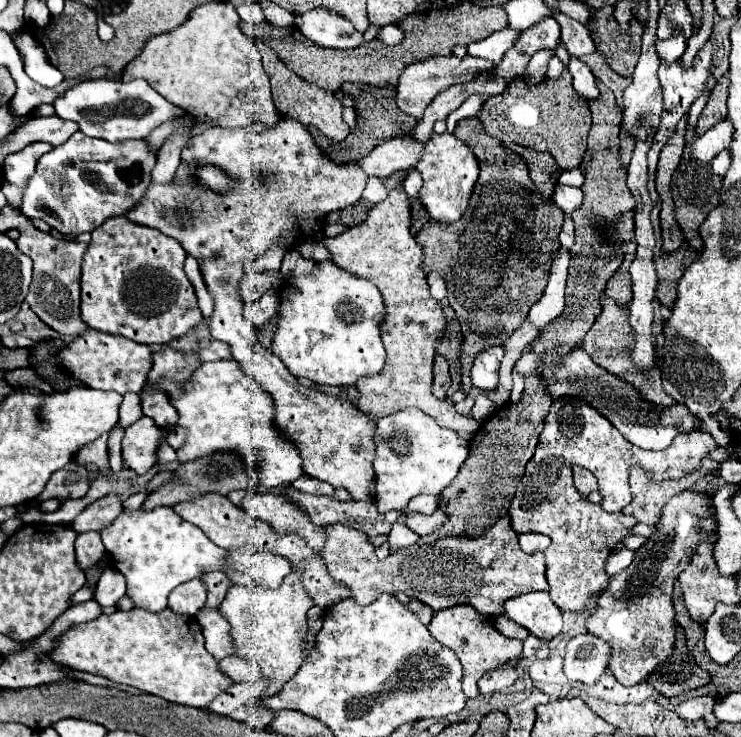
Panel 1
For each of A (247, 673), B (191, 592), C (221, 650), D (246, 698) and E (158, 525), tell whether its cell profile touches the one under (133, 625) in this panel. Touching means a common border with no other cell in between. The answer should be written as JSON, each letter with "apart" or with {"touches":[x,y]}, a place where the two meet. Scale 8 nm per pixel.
{"A":{"touches":[223,672]},"B":{"touches":[180,613]},"C":{"touches":[204,639]},"D":{"touches":[218,694]},"E":{"touches":[149,611]}}

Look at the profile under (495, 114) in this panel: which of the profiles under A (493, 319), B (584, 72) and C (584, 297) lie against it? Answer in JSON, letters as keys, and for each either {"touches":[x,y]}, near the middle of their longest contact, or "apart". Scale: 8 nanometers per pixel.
{"A":{"touches":[488,133]},"B":{"touches":[573,85]},"C":{"touches":[588,132]}}

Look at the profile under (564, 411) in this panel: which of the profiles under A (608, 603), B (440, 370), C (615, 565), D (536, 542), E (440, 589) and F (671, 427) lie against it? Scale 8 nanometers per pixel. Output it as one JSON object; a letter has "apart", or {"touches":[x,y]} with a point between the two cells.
{"A":{"touches":[606,589]},"B":"apart","C":{"touches":[607,560]},"D":{"touches":[539,533]},"E":{"touches":[546,572]},"F":{"touches":[619,430]}}

